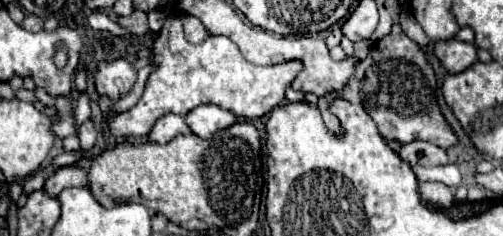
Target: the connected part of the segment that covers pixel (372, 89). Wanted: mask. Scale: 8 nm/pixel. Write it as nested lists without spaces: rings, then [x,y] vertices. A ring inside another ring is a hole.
[[[394,23],[392,33],[374,43],[372,51],[364,61],[360,61],[356,73],[350,77],[350,83],[334,95],[324,95],[318,101],[322,113],[328,111],[334,99],[346,99],[350,103],[360,103],[368,115],[376,121],[378,131],[384,139],[396,139],[400,143],[418,139],[430,141],[438,147],[450,149],[456,145],[458,137],[442,115],[442,109],[436,101],[436,75],[434,69],[418,43],[414,43],[398,23]]]

